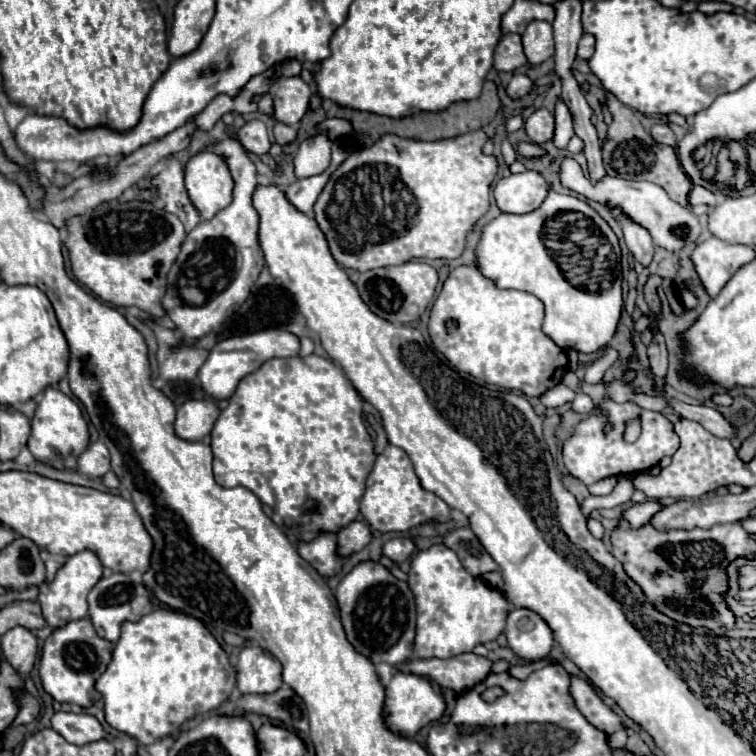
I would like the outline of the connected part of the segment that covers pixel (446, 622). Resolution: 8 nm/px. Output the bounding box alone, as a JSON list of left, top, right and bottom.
[408,544,508,658]

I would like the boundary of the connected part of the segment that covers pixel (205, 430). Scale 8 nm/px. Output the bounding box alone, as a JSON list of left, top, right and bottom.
[174,400,220,440]

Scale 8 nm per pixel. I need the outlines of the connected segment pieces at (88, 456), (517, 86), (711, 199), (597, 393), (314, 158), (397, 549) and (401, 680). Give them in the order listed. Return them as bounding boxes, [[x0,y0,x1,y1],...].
[[76,442,110,478],[506,74,532,98],[688,186,716,206],[580,382,608,407],[294,134,332,178],[382,538,416,562],[384,672,444,738]]

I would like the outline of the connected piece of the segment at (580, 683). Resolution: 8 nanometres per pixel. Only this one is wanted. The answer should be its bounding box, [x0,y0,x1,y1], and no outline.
[570,676,624,734]

